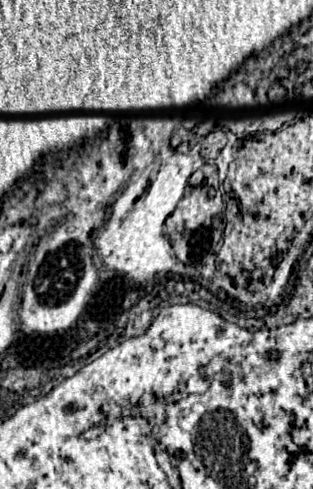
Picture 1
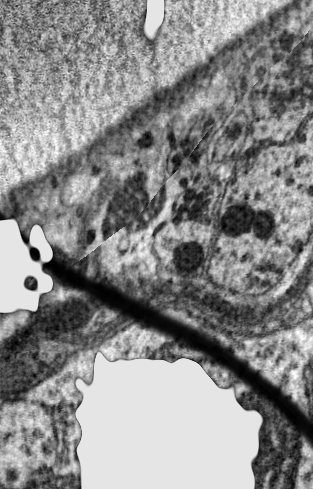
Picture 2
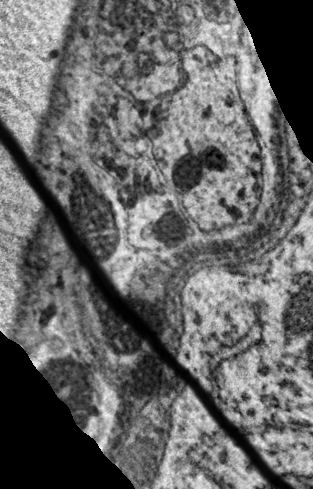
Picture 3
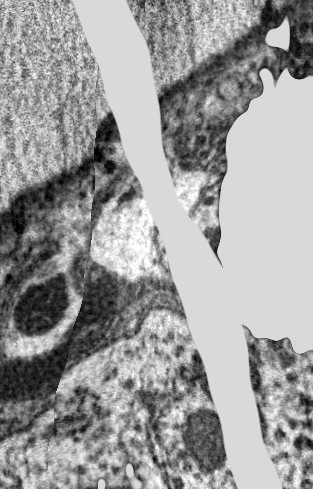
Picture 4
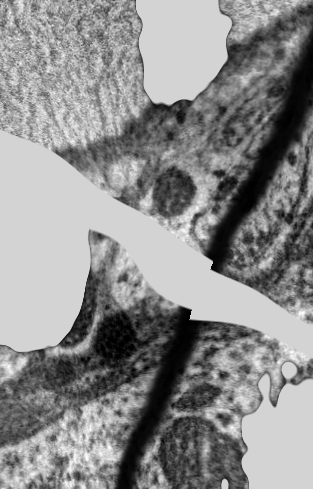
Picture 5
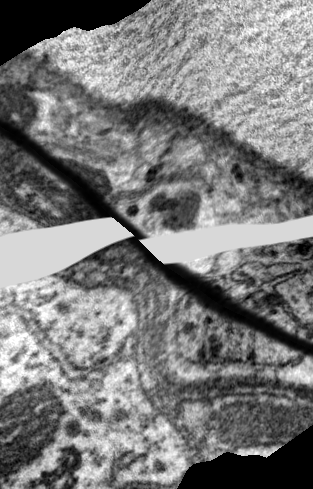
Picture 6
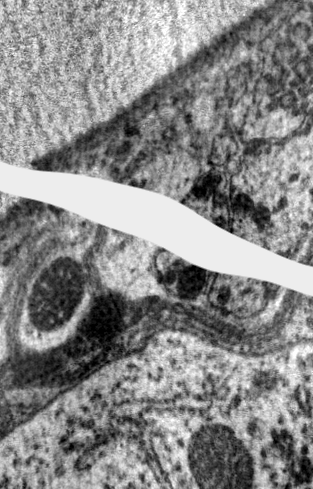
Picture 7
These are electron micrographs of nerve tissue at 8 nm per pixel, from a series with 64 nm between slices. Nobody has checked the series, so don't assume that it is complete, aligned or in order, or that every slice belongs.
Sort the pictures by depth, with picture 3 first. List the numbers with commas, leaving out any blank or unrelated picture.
3, 2, 5, 6, 7, 1, 4

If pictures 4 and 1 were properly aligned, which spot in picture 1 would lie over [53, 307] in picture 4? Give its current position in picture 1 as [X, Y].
[69, 279]

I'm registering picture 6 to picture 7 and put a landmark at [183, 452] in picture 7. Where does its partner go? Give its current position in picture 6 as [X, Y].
[11, 384]

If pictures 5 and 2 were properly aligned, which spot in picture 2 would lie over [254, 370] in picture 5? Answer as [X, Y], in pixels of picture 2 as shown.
[278, 371]

